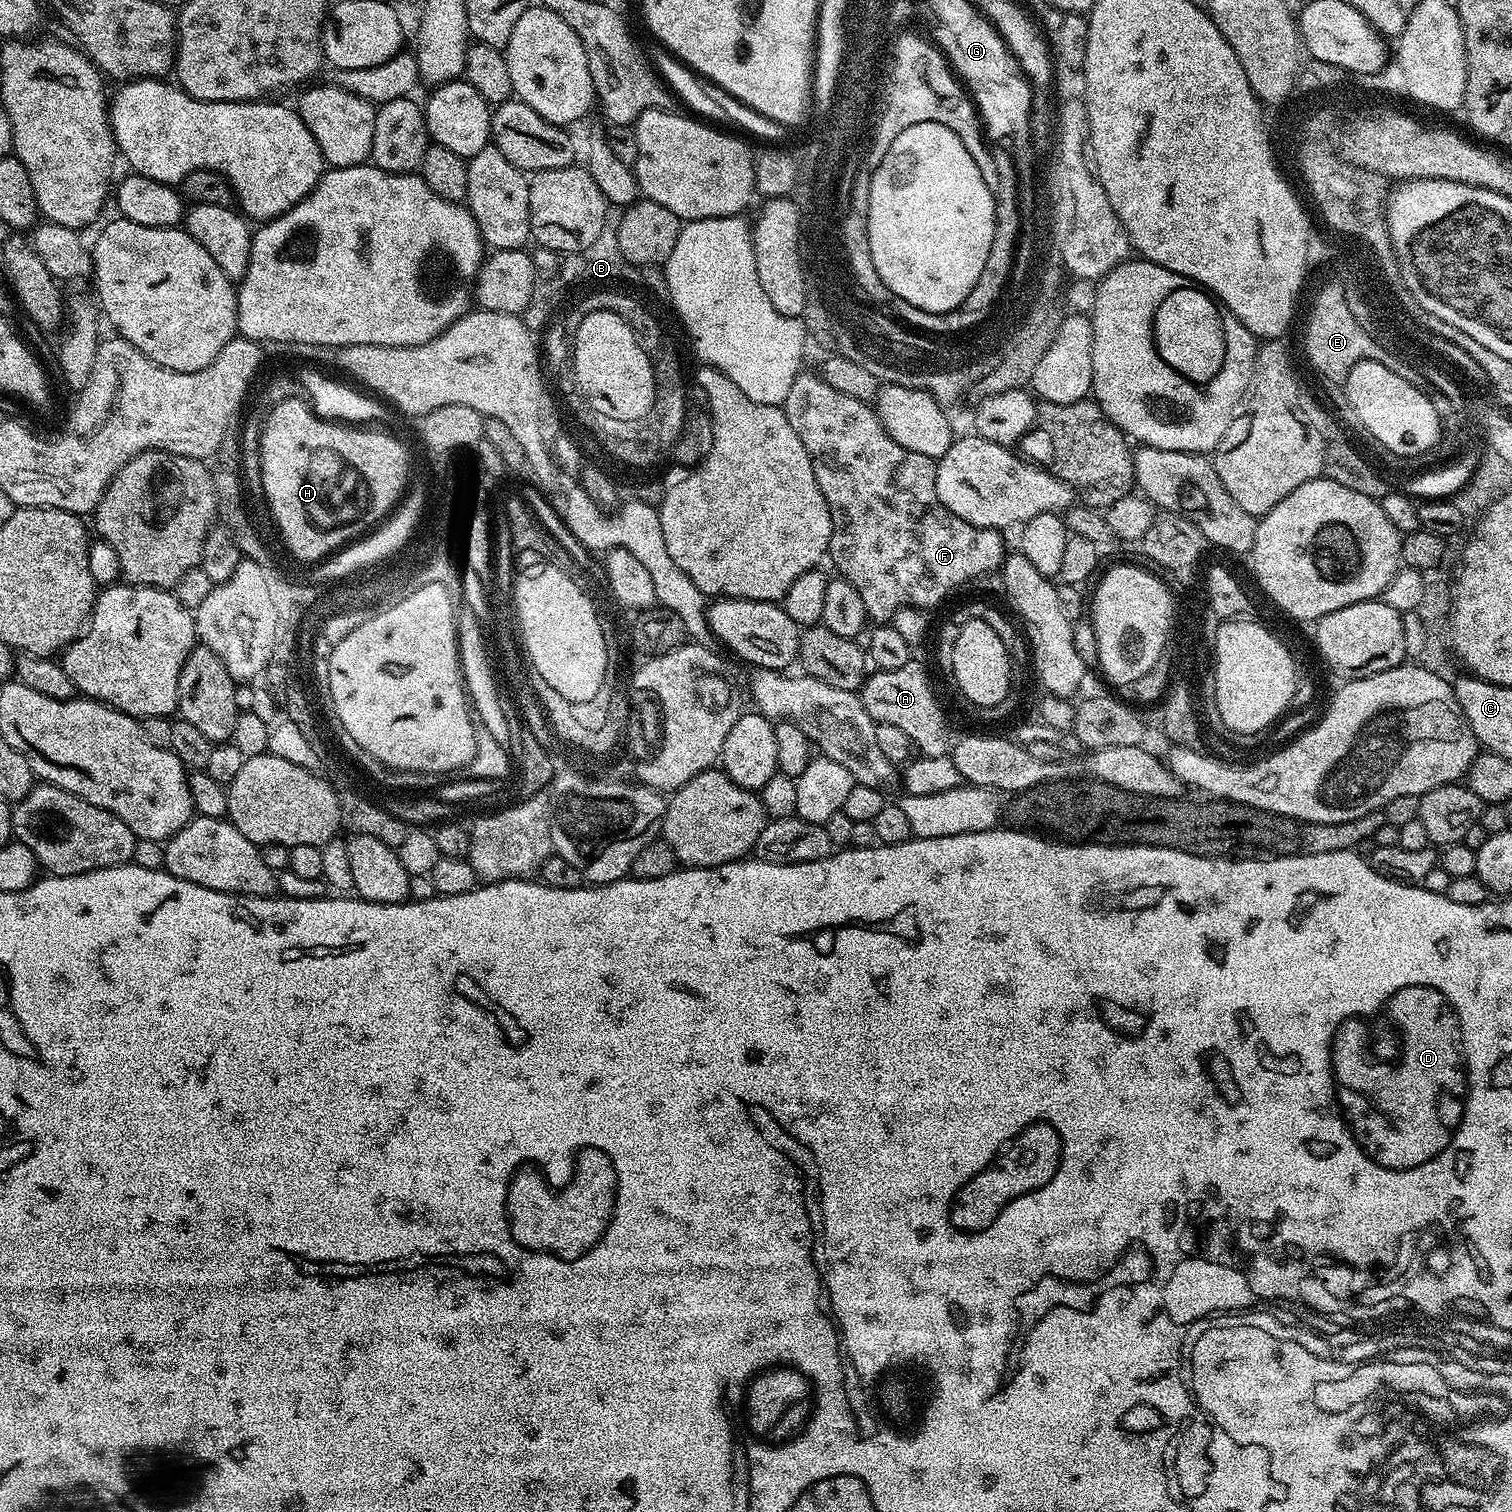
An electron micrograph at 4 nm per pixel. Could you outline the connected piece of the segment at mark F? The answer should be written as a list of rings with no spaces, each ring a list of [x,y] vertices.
[[[801,371],[800,375],[794,378],[794,386],[790,386],[790,394],[786,394],[782,407],[786,414],[786,422],[790,422],[790,426],[794,426],[794,434],[798,434],[798,438],[802,438],[802,446],[806,446],[806,454],[810,454],[810,462],[814,466],[814,478],[818,478],[818,486],[826,498],[826,506],[830,510],[832,519],[832,537],[828,543],[830,560],[836,563],[836,568],[840,571],[837,573],[843,579],[850,581],[854,590],[858,590],[858,594],[862,598],[862,606],[866,606],[869,621],[891,621],[892,615],[900,608],[933,610],[932,608],[938,607],[959,584],[960,587],[967,585],[968,581],[978,578],[982,574],[997,571],[1003,565],[1006,555],[1004,540],[1000,537],[1003,535],[995,528],[974,526],[970,522],[958,518],[950,510],[946,510],[946,506],[942,506],[936,489],[936,461],[926,454],[914,454],[914,450],[906,450],[906,446],[898,446],[898,442],[894,442],[894,438],[890,438],[890,434],[886,434],[882,422],[876,417],[875,407],[869,401],[850,398],[850,394],[842,394],[842,390],[834,390],[834,386],[830,386],[817,373],[815,376],[814,373],[808,371]]]

